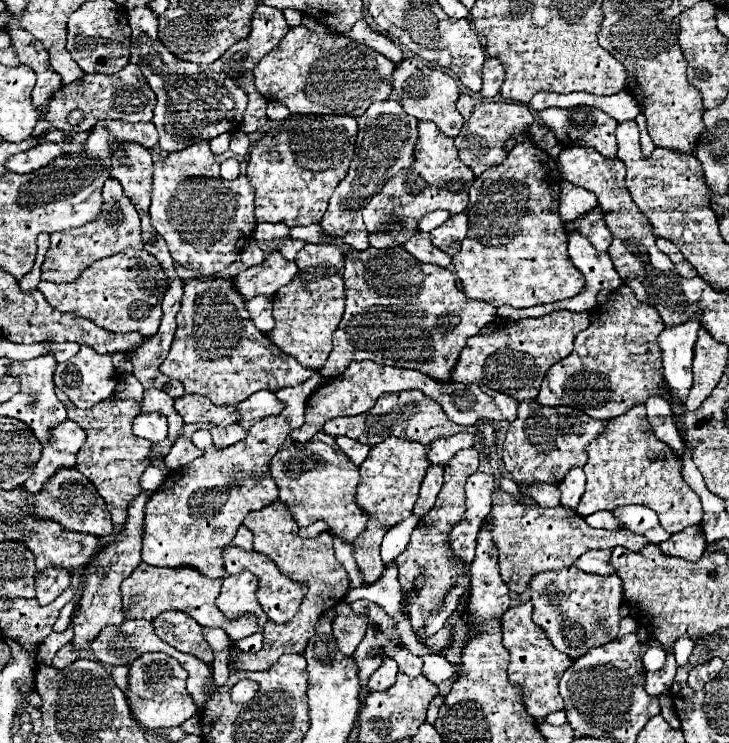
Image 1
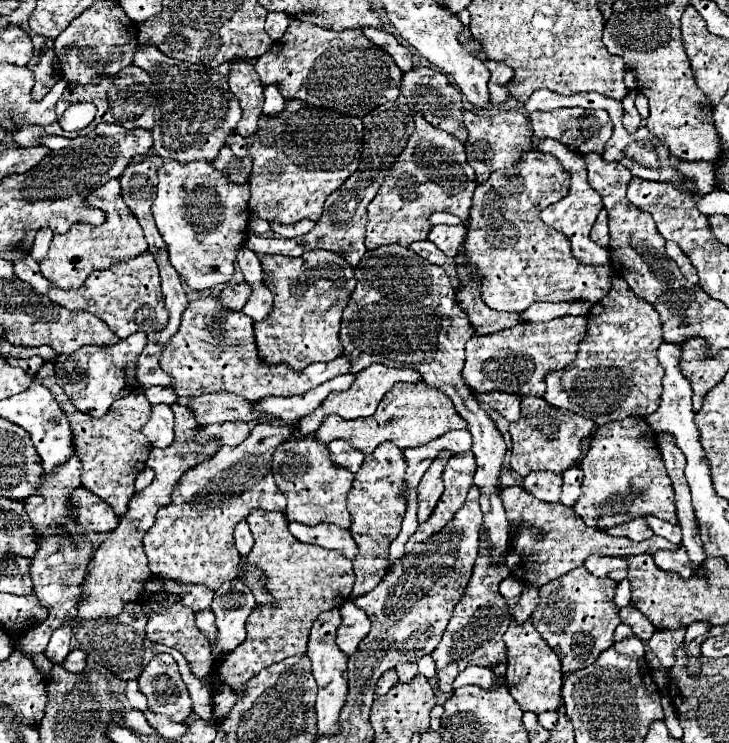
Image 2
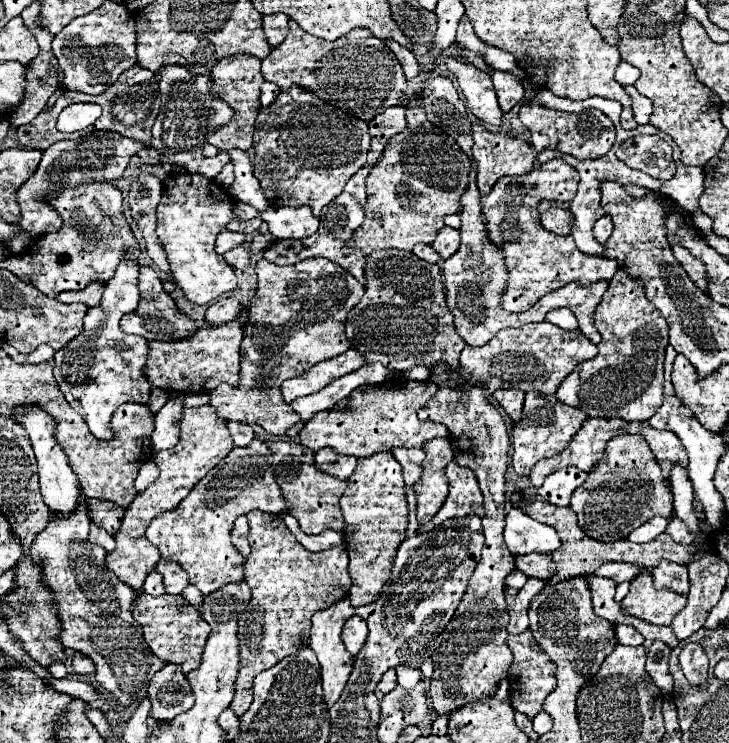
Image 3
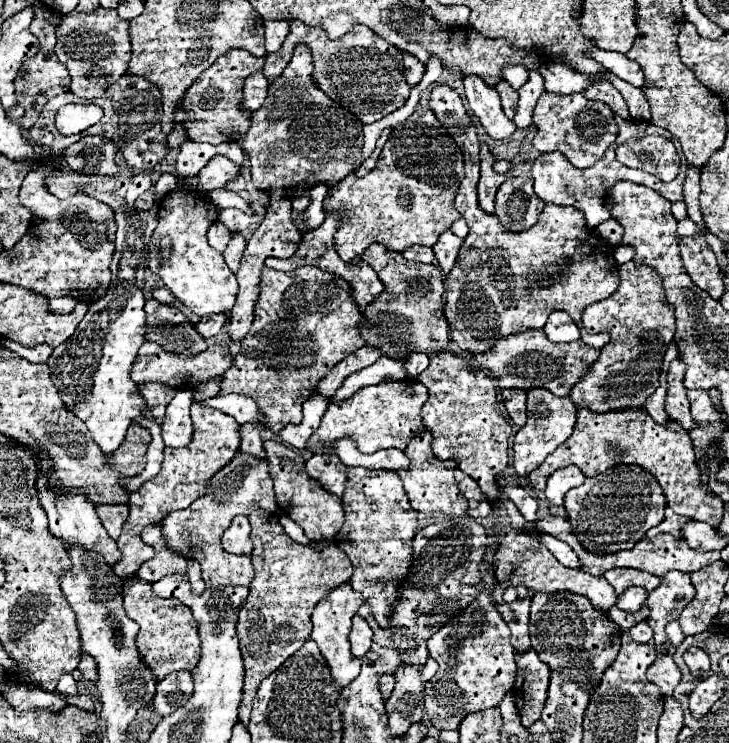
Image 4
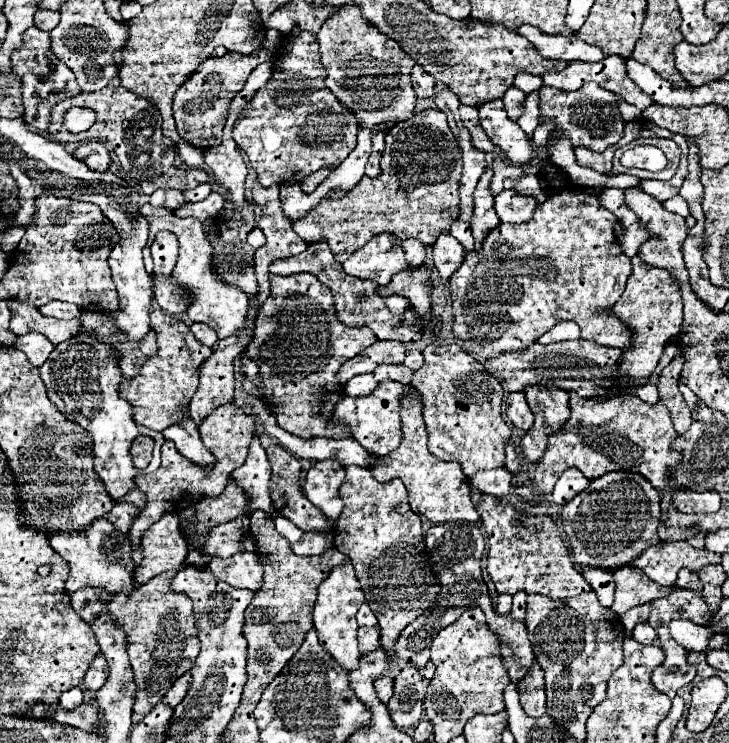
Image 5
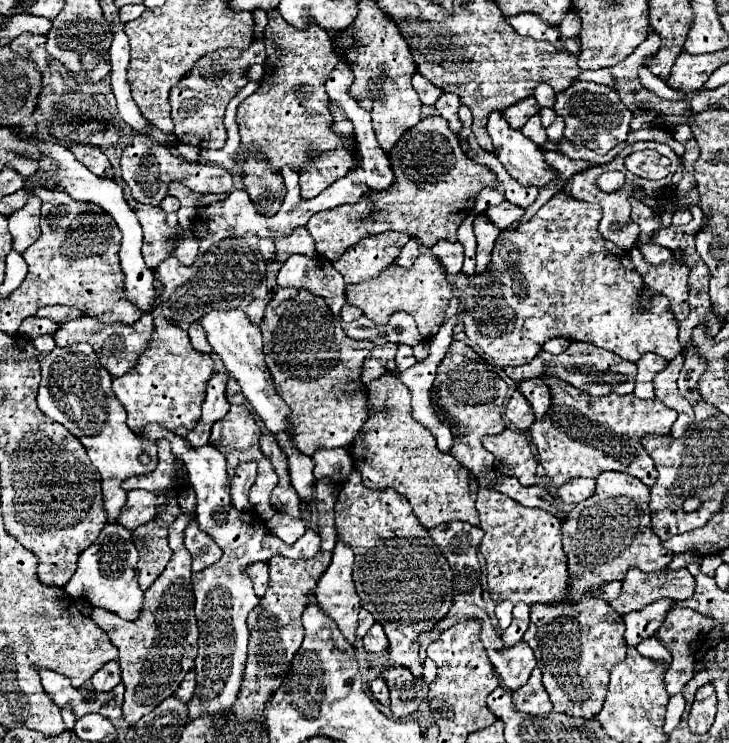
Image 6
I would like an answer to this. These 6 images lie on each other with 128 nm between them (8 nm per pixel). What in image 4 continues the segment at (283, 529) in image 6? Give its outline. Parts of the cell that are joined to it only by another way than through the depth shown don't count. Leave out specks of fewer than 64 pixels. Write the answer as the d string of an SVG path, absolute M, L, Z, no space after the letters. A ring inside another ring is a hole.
M280 514L280 524L282 524L282 528L284 528L284 532L294 540L294 542L300 542L300 544L304 544L304 546L308 546L310 544L310 540L304 536L304 532L302 532L302 528L298 528L286 514Z

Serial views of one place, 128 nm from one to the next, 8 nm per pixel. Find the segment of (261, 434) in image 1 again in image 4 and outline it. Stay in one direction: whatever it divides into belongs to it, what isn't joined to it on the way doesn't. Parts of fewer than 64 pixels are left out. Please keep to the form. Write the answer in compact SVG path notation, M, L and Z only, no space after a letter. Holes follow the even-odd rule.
M240 452L228 466L224 466L208 482L206 496L198 498L190 508L176 510L162 520L164 538L172 550L180 552L186 558L194 558L200 562L206 588L228 586L228 584L250 586L252 576L254 576L252 558L224 552L220 536L228 528L234 516L250 514L252 510L258 510L258 508L268 510L268 512L276 510L274 484L268 474L268 462L256 460L254 456L246 456Z

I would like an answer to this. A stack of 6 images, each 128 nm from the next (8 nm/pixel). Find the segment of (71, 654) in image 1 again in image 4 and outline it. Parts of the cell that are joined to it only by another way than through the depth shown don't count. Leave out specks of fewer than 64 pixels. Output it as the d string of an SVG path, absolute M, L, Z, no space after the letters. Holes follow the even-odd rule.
M84 654L84 656L82 656L78 670L80 670L80 674L84 676L84 680L90 680L90 682L94 682L94 680L98 678L96 662L94 662L94 658L92 658L92 656L88 656L88 654Z

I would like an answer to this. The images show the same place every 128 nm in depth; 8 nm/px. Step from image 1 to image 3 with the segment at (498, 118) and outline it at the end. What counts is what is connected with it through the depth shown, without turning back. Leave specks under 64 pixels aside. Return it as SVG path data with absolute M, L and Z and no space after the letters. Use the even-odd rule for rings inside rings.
M480 124L472 126L472 138L474 138L474 148L472 156L478 162L478 190L480 194L488 194L492 186L500 180L500 176L520 176L524 172L530 172L536 162L536 152L530 144L522 140L514 140L508 134L492 134Z

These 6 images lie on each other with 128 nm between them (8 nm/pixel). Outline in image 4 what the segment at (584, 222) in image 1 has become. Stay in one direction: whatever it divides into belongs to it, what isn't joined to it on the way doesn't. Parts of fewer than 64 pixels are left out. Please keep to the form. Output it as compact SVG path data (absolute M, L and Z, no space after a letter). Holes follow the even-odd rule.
M610 218L610 220L602 222L600 226L596 226L596 234L598 234L598 236L602 236L608 244L618 246L618 244L620 244L620 240L622 240L624 230L622 230L622 226L620 226L614 218Z

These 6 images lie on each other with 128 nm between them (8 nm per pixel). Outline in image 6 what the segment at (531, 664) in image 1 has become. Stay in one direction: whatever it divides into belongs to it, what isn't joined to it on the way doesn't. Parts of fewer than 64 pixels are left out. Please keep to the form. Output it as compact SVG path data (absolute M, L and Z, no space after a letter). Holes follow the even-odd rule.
M536 668L530 680L512 694L512 704L518 712L526 714L548 714L552 710L552 702L542 686L542 672Z

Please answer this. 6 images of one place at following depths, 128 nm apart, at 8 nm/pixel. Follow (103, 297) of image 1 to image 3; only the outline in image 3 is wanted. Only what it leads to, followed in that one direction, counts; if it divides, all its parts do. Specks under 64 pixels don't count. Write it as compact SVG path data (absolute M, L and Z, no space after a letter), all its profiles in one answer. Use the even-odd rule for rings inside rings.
M148 266L140 268L140 280L138 280L138 288L140 288L140 304L138 310L132 314L126 314L120 322L120 328L128 334L136 334L142 336L146 340L160 340L160 342L174 342L174 340L182 340L186 336L192 336L198 332L194 320L190 320L186 314L182 314L174 300L162 290L162 282L156 276L156 272ZM94 282L94 284L90 284L88 288L84 288L80 292L62 292L58 296L58 300L64 302L64 304L82 302L86 306L98 306L98 302L102 298L102 292L104 292L104 286L106 286L104 282Z

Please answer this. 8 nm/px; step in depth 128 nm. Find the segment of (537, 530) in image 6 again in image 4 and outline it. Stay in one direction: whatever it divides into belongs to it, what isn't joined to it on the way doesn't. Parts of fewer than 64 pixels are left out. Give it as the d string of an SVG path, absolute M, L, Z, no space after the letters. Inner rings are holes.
M504 526L502 534L498 536L498 548L494 552L494 574L496 580L500 580L502 588L510 588L510 586L526 586L528 590L534 592L544 592L544 594L552 594L552 592L576 592L576 594L584 594L596 610L600 610L602 614L608 613L608 610L615 605L616 595L614 588L608 584L608 580L604 576L592 576L586 574L582 570L572 570L562 566L554 554L544 548L544 544L540 544L540 536L538 532L516 532L510 526Z

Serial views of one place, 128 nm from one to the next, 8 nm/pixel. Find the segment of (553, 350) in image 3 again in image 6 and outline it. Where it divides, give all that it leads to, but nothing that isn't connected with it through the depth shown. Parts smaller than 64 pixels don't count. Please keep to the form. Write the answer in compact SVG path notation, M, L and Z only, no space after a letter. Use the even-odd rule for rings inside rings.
M570 342L570 346L554 356L548 352L540 352L530 364L526 366L508 366L504 368L506 376L512 378L516 384L528 378L540 378L540 376L556 376L560 380L566 380L568 384L580 388L582 392L590 396L606 396L606 394L630 394L634 390L634 378L636 378L636 364L620 358L614 352L608 352L604 348L596 348L588 342Z

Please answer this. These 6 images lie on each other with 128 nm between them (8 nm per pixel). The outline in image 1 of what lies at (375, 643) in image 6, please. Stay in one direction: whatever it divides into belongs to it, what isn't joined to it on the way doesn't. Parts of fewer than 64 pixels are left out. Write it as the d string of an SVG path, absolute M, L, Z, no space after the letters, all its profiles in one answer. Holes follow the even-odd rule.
M340 602L336 606L336 620L332 626L334 626L334 636L340 652L352 656L368 628L368 616L360 616L350 610L348 602Z

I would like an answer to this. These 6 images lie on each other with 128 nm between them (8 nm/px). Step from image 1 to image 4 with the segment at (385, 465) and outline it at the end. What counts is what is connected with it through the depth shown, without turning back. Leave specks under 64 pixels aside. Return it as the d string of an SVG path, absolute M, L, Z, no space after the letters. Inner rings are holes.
M348 466L346 472L348 472L348 484L346 484L346 490L342 496L346 520L344 520L342 530L336 534L334 542L352 560L352 566L354 566L354 574L350 578L352 588L364 596L366 604L372 608L376 622L382 628L390 628L388 618L392 616L394 604L398 602L398 588L400 588L402 580L408 576L410 566L412 566L412 536L418 530L416 512L410 506L402 480L394 470L368 470L368 468Z

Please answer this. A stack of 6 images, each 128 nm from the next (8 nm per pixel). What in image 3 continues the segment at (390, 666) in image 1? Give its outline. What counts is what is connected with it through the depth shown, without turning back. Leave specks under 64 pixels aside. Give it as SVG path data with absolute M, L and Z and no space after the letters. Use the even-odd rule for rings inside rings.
M388 670L384 676L382 676L382 680L378 682L378 686L376 686L376 696L382 700L382 696L384 694L388 694L388 692L392 692L394 688L396 688L396 672L394 670Z

